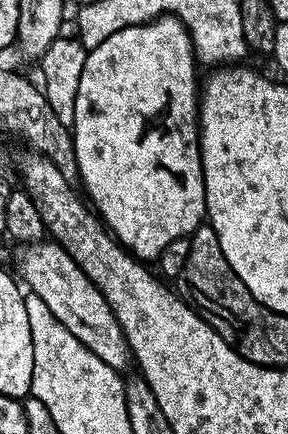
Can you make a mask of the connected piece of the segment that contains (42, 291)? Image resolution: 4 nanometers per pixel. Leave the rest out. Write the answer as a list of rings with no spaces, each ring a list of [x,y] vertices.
[[[58,242],[47,243],[29,244],[18,249],[18,279],[26,285],[30,295],[41,298],[41,302],[49,306],[53,318],[57,318],[57,322],[61,322],[61,326],[65,326],[65,330],[69,330],[69,334],[77,338],[77,342],[97,354],[97,358],[101,358],[101,362],[105,362],[110,368],[123,370],[127,360],[129,364],[127,339],[123,337],[123,331],[109,302],[105,302],[101,290],[97,290],[95,283],[83,273],[75,259]]]

